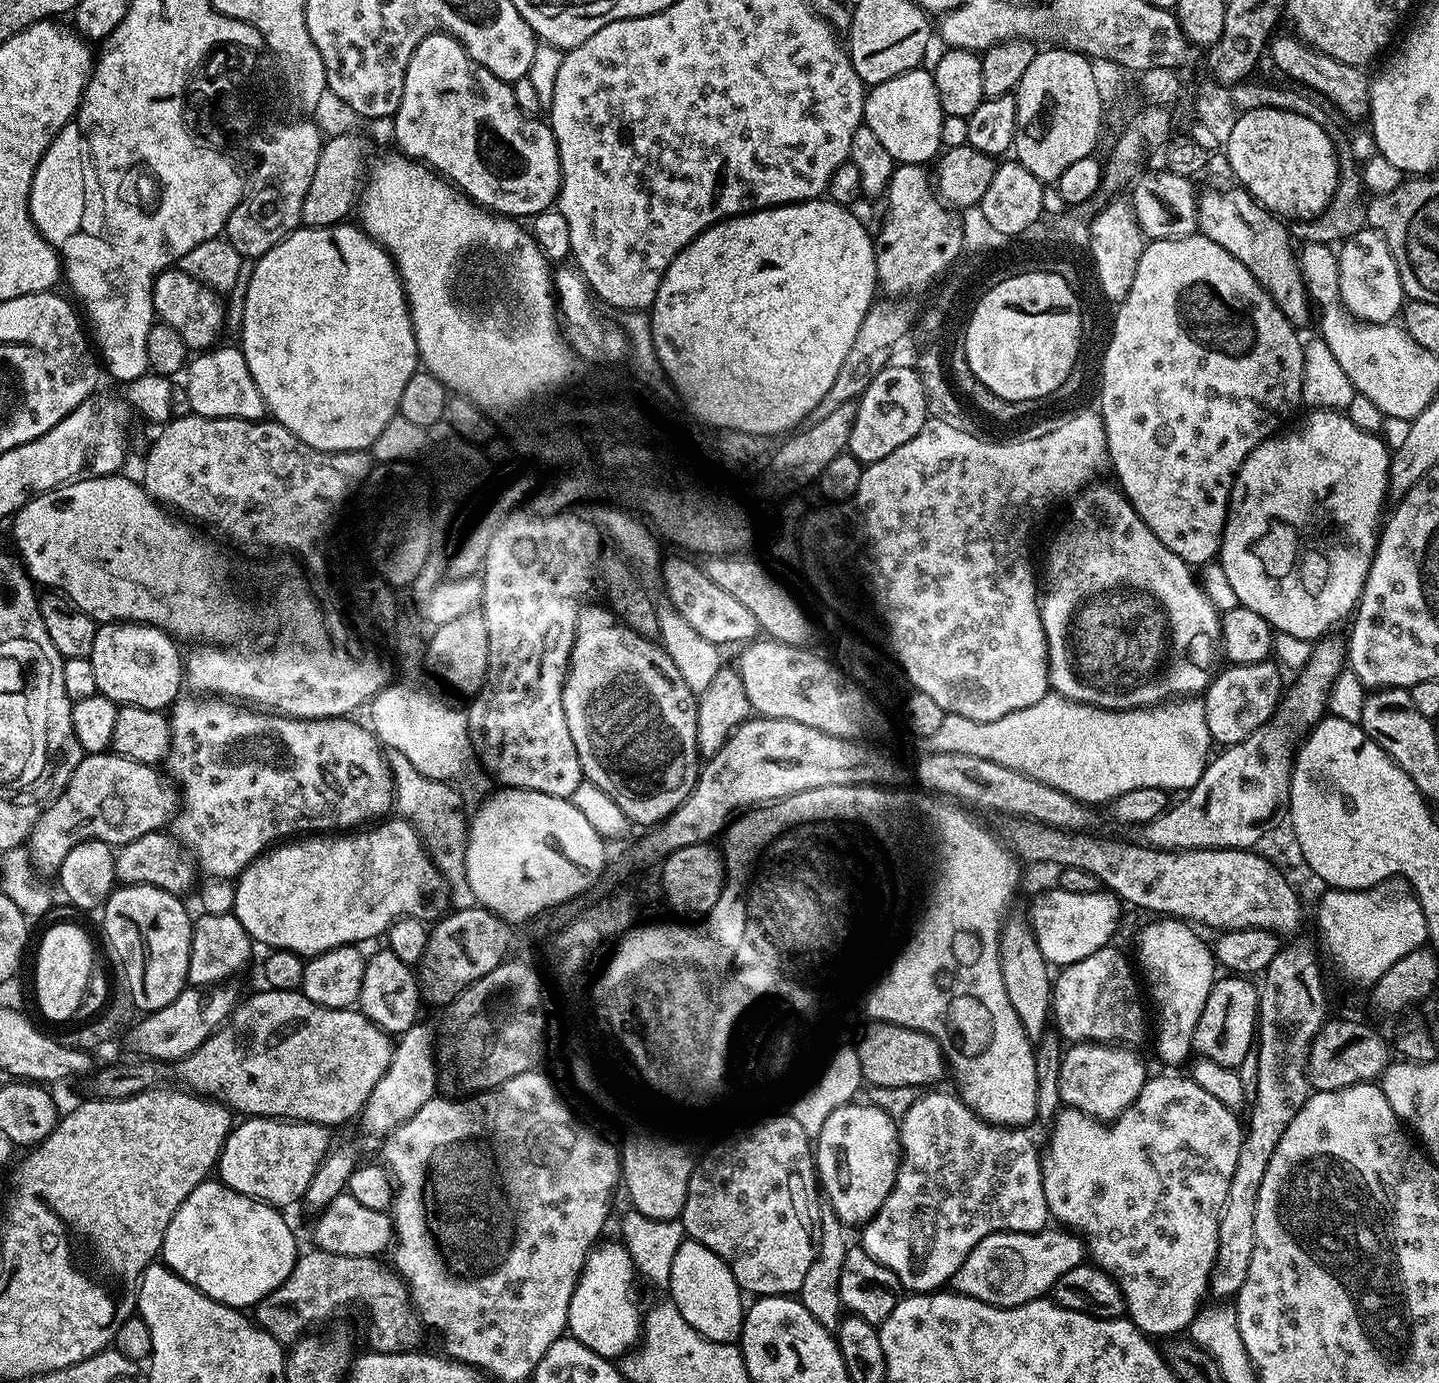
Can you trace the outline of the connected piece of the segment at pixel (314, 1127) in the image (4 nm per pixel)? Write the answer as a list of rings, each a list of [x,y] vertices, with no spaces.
[[[244,1118],[228,1133],[227,1142],[220,1152],[218,1179],[244,1199],[267,1204],[277,1210],[285,1210],[291,1204],[300,1204],[304,1199],[308,1184],[314,1178],[318,1166],[330,1151],[329,1129],[322,1124],[307,1122],[285,1122],[279,1118]]]

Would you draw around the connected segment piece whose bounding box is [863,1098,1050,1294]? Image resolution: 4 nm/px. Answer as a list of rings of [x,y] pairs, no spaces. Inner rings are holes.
[[[959,1098],[938,1101],[921,1118],[916,1141],[912,1144],[912,1177],[908,1180],[908,1193],[897,1202],[888,1221],[876,1218],[863,1229],[863,1251],[888,1267],[905,1289],[916,1294],[931,1294],[932,1284],[943,1289],[949,1283],[948,1274],[961,1271],[975,1249],[972,1247],[989,1239],[989,1229],[999,1232],[1005,1227],[1006,1221],[998,1218],[1000,1206],[1011,1209],[1012,1200],[1016,1200],[1017,1208],[1013,1207],[1010,1212],[1010,1224],[1015,1231],[1043,1231],[1049,1225],[1050,1212],[1046,1207],[1042,1152],[1036,1149],[1036,1140],[1028,1131],[1027,1127],[992,1124]]]

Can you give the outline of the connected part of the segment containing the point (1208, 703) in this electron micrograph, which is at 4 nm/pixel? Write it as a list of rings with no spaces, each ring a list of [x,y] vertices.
[[[1269,658],[1253,664],[1232,664],[1213,679],[1206,689],[1202,703],[1208,729],[1217,745],[1240,743],[1277,715],[1282,689],[1285,687],[1280,670],[1282,671],[1281,665],[1275,659]]]

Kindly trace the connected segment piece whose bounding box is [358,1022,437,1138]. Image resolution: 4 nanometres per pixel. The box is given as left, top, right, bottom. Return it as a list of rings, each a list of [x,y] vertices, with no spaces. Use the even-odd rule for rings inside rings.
[[[417,1022],[395,1043],[390,1066],[360,1111],[358,1124],[372,1136],[387,1137],[389,1132],[412,1120],[424,1103],[436,1095],[436,1032],[430,1025]]]

